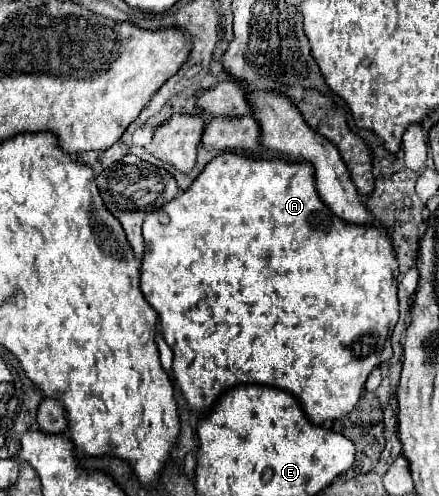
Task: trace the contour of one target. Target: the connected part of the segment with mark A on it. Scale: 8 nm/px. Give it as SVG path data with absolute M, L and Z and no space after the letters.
M222 153L214 157L200 177L182 195L174 197L168 205L152 211L142 225L144 231L144 259L140 269L140 285L146 301L156 309L162 325L162 335L174 353L172 375L180 387L188 407L204 417L214 407L216 399L224 391L236 385L266 385L290 393L300 403L304 415L314 425L346 417L360 399L366 377L370 371L390 357L390 317L398 315L398 263L394 259L394 247L376 225L348 225L340 221L318 197L314 185L314 169L310 163L286 163L280 159L248 159L236 153Z

